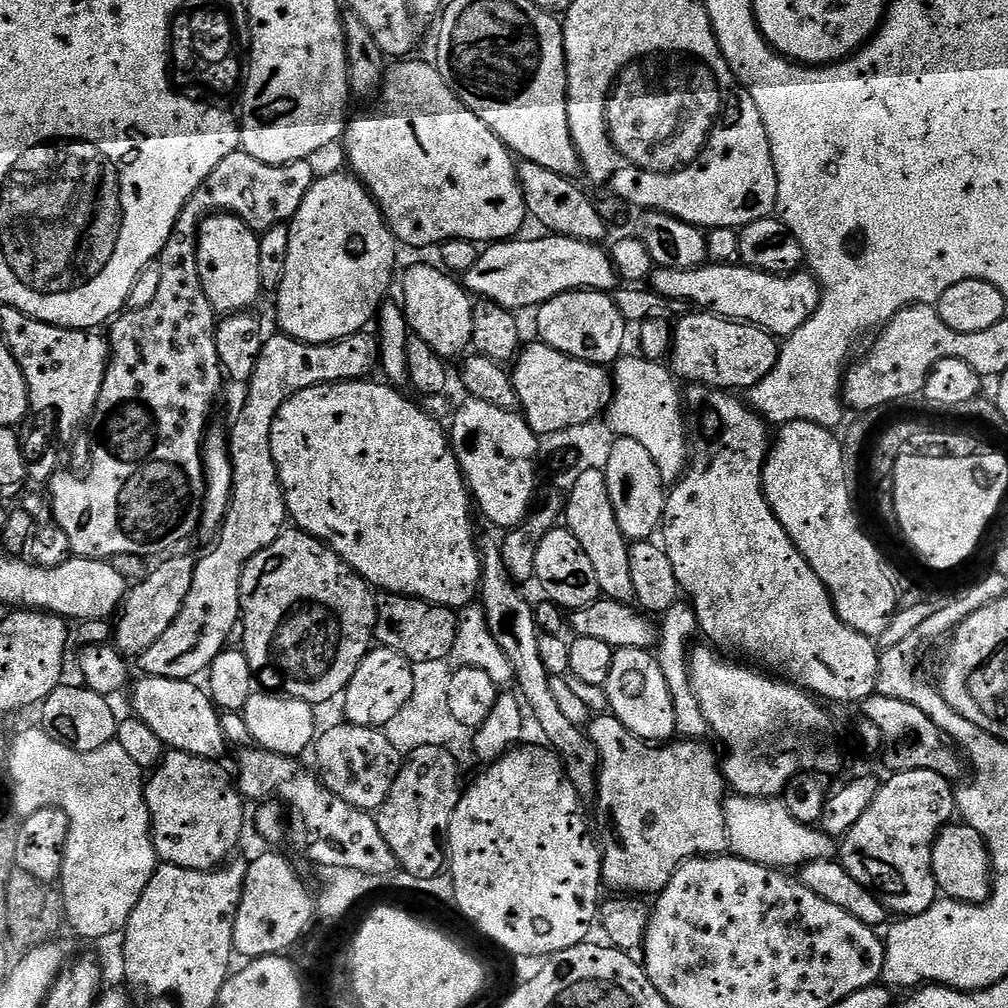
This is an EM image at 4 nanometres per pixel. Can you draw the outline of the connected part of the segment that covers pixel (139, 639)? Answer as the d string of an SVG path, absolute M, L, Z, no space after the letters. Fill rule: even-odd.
M169 555L164 559L168 560L162 561L149 574L148 580L127 589L124 603L118 609L116 622L114 620L114 644L125 658L138 658L150 650L150 646L154 646L154 642L158 642L158 638L170 630L174 618L178 616L178 610L182 610L182 602L186 602L186 594L190 594L196 560L191 555Z

